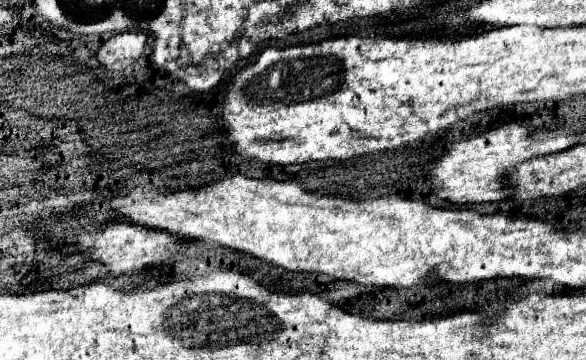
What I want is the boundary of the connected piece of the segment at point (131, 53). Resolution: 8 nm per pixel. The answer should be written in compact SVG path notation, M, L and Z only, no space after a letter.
M139 31L119 33L103 43L97 59L109 71L121 71L121 69L133 65L139 57L143 57L145 43L147 43L145 33L139 33Z

